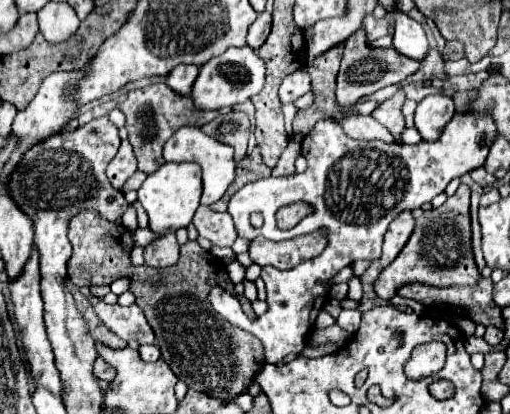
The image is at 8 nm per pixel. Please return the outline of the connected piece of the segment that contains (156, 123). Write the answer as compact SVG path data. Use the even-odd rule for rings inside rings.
M154 84L146 90L134 90L134 92L128 94L126 102L122 102L118 108L126 114L128 140L134 148L134 154L136 154L136 160L138 160L138 170L142 170L144 174L152 174L154 170L158 170L164 164L162 148L164 148L166 140L178 128L194 124L194 120L190 116L196 110L190 96L176 94L166 84Z

